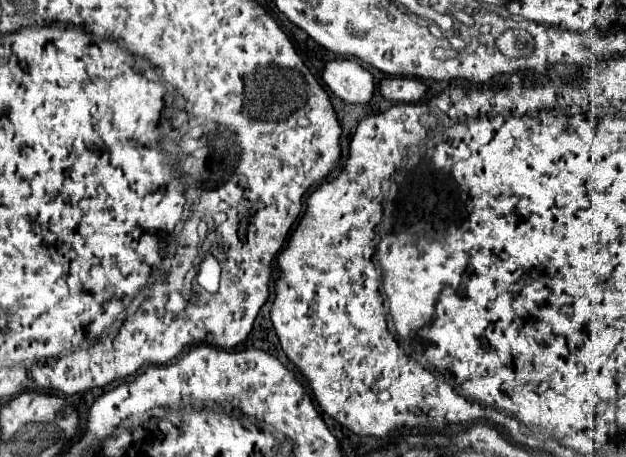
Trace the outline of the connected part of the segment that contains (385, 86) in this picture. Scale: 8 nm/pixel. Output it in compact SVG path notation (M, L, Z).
M386 77L380 81L380 93L392 103L418 103L426 95L426 85L412 77Z

